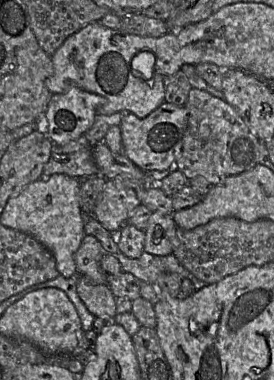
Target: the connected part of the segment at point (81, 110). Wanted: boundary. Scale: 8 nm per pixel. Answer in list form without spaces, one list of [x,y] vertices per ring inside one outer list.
[[[72,86],[64,93],[53,95],[45,115],[36,124],[39,132],[46,134],[55,145],[65,145],[88,131],[94,123],[98,108],[106,103],[100,95]]]

